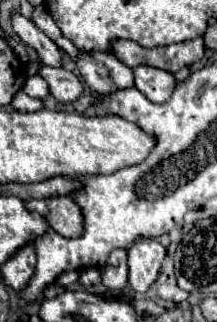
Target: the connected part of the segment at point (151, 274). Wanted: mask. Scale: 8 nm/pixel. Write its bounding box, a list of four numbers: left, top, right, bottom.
[129,239,165,293]

